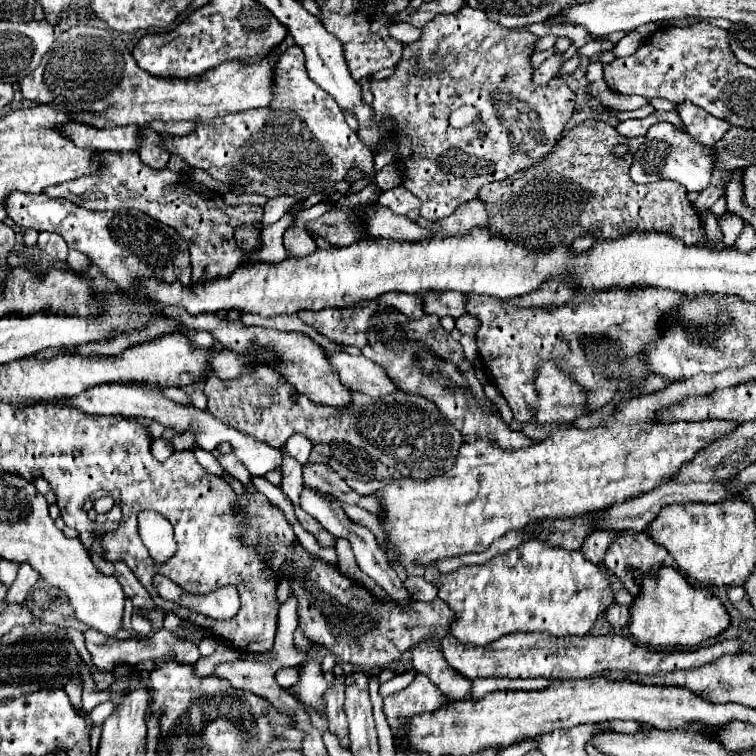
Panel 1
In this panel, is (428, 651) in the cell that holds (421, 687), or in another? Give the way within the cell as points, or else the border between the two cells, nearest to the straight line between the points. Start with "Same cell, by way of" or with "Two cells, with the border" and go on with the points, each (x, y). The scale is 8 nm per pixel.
Two cells, with the border (417, 673), (425, 674), (425, 677), (430, 678), (448, 697), (450, 702)

